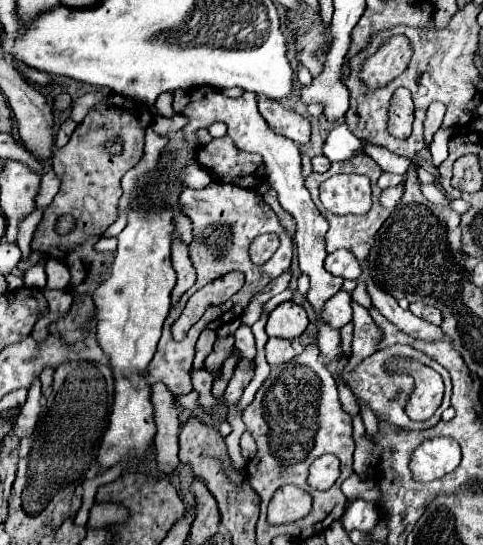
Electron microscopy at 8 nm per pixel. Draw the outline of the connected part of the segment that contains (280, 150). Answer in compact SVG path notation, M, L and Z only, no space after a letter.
M195 88L191 92L191 102L183 110L183 114L189 116L189 124L183 128L183 132L185 132L185 138L191 144L199 146L197 136L195 136L195 132L199 128L209 128L213 122L223 122L223 124L227 124L227 132L229 132L231 140L235 142L235 146L239 150L255 152L255 154L263 156L265 168L267 168L265 170L267 178L275 186L281 206L287 212L291 212L293 218L295 218L295 224L297 224L295 242L297 242L297 254L299 254L299 268L301 268L303 274L307 274L311 278L311 288L307 292L307 300L313 306L313 310L319 314L321 308L323 308L323 304L333 294L337 294L337 290L341 290L343 278L333 276L333 274L329 274L323 268L323 262L325 262L325 256L327 256L327 252L325 252L325 234L329 230L329 222L321 216L321 212L317 210L317 206L311 200L309 190L305 188L305 178L301 174L299 148L289 138L277 136L265 124L265 118L257 110L257 94L253 94L253 92L245 92L241 98L233 98L231 100L231 98L223 96L219 90L213 90L213 88Z

